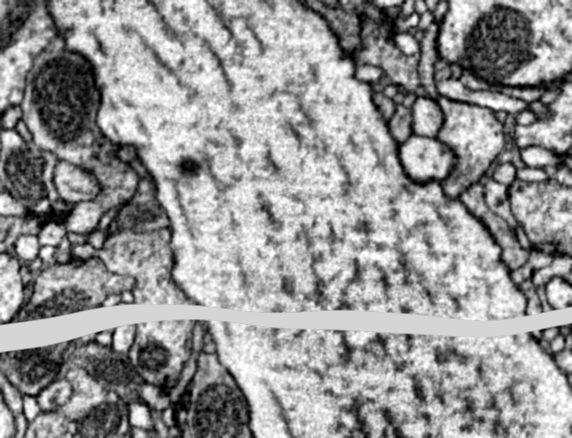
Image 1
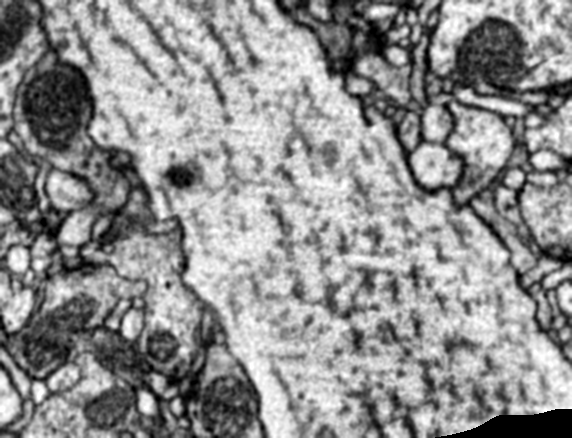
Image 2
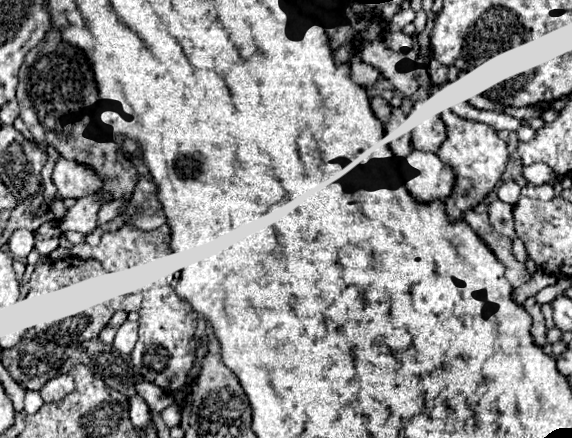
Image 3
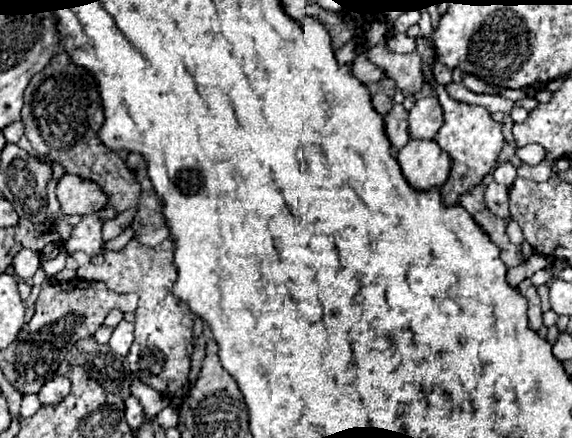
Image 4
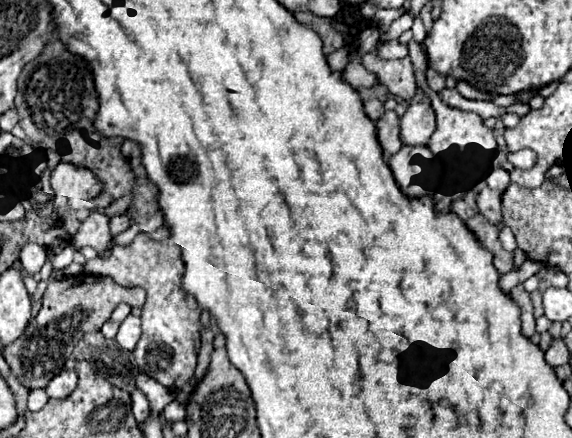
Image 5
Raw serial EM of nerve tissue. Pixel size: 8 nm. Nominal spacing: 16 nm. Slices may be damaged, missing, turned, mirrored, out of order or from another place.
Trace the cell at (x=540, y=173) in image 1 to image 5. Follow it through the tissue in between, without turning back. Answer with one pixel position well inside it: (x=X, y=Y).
(x=558, y=133)

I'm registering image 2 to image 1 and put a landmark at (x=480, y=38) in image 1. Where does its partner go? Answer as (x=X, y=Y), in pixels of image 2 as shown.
(x=472, y=49)

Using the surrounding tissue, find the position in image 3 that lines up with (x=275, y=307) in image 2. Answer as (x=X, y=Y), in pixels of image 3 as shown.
(x=269, y=318)

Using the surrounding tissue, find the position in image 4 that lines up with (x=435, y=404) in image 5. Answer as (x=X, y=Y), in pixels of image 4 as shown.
(x=428, y=392)

